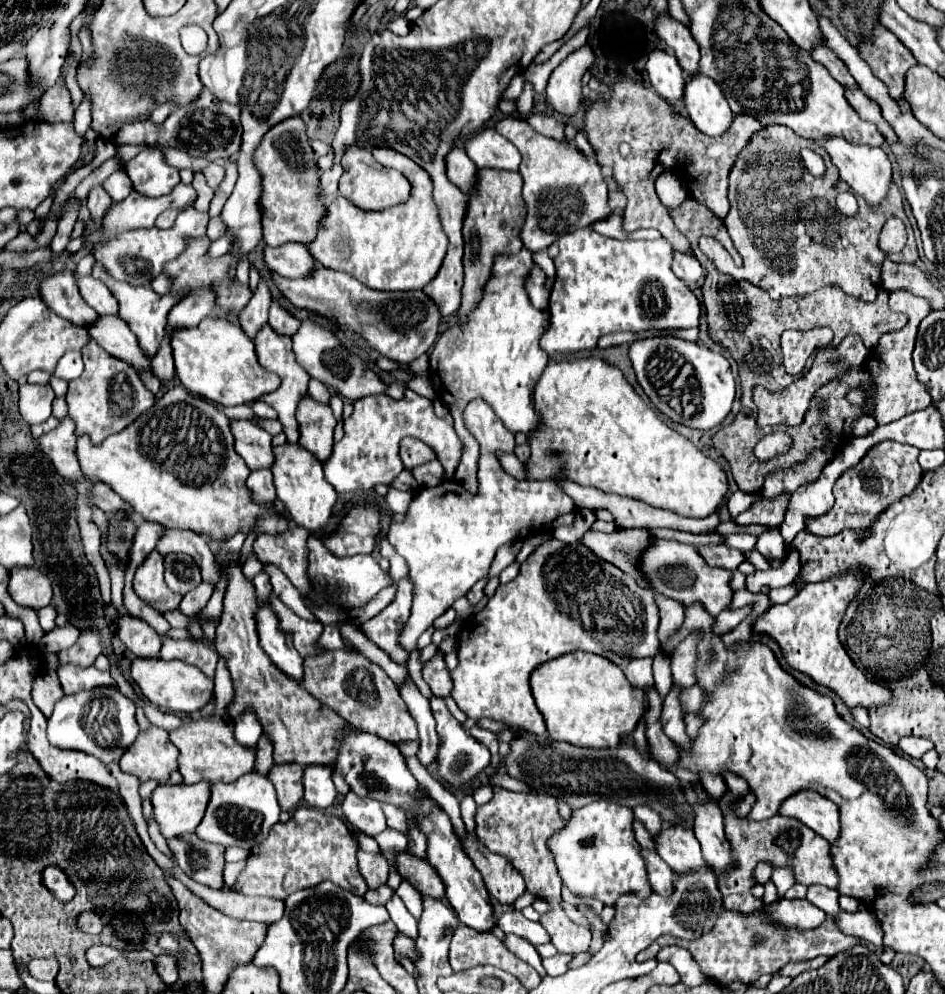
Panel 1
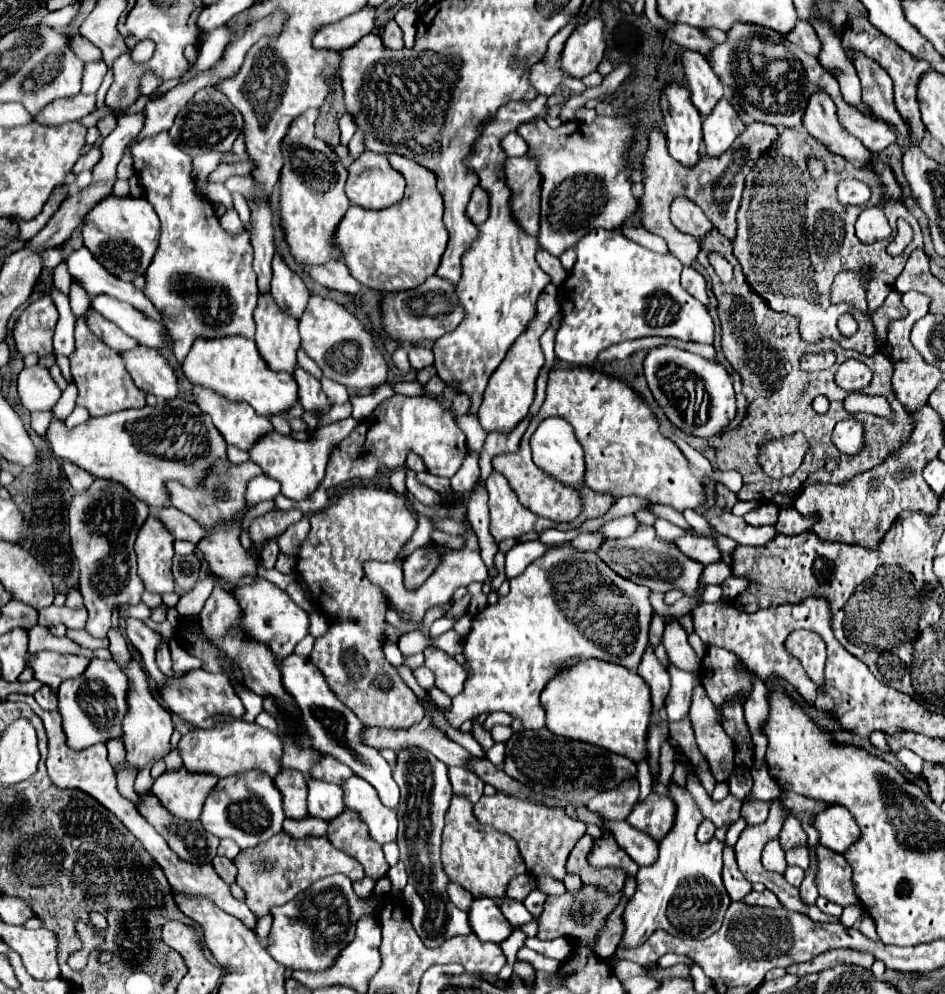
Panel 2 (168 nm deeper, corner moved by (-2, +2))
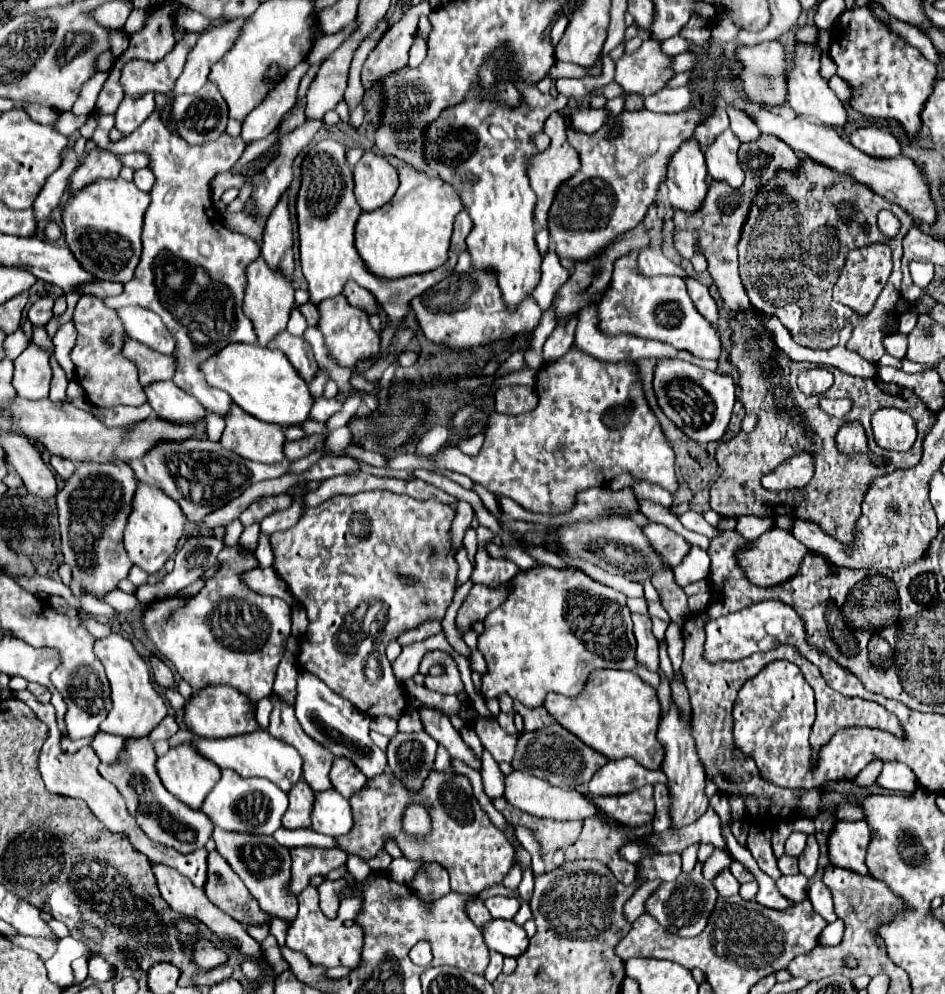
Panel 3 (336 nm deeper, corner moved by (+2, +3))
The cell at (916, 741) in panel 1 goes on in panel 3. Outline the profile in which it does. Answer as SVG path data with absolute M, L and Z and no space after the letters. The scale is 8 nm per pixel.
M886 762L878 776L878 784L892 792L904 792L904 794L912 794L918 786L914 772L904 762Z

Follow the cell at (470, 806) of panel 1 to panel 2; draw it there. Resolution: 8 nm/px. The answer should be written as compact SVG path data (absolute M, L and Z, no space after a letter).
M452 767L450 769L450 783L452 783L452 789L454 789L456 795L464 795L472 803L476 803L482 797L484 781L476 775L472 775L470 771L462 769L462 767Z

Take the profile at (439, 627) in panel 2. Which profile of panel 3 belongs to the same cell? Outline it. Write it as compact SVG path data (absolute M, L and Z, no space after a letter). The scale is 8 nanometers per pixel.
M469 527L468 530L466 530L463 543L467 550L468 559L470 560L472 566L475 566L475 555L478 547L477 547L476 530L474 528Z

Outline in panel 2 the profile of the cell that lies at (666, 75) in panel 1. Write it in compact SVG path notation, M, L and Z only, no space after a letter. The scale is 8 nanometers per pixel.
M668 85L662 95L664 123L668 129L668 153L682 165L694 167L700 161L702 119L682 85Z

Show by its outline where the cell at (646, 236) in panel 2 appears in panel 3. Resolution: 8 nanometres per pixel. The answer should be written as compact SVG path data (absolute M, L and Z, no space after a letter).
M646 246L640 250L640 256L638 256L638 266L644 274L676 274L680 272L680 278L686 276L686 272L674 264L672 260L668 260L660 250L652 248L652 246Z

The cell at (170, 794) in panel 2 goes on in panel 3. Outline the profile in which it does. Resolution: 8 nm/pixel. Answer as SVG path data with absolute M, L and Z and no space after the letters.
M190 742L168 750L162 758L158 758L156 762L156 770L160 774L160 780L164 784L164 788L174 794L180 802L184 802L186 806L190 806L192 810L198 810L204 802L204 798L210 794L210 790L216 786L216 782L220 780L220 768L212 766L212 762L208 762L206 758L202 758Z

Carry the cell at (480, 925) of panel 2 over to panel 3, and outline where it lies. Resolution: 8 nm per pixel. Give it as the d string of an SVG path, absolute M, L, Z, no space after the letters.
M492 920L488 926L482 926L482 934L486 946L504 956L520 956L528 946L524 928L516 926L512 920Z

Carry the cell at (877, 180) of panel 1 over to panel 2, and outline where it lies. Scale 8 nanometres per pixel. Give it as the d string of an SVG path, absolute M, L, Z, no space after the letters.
M816 91L810 95L804 109L802 125L812 137L820 139L828 147L828 151L842 155L848 161L858 161L860 167L866 167L872 161L872 155L860 143L860 139L844 131L842 123L838 121L836 105L826 91Z

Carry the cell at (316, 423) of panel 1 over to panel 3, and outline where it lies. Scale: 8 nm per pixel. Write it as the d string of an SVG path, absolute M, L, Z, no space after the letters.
M284 332L284 334L278 334L268 344L268 348L284 352L286 358L290 360L290 364L296 368L296 372L306 380L306 384L312 382L312 378L318 372L318 364L312 356L310 346L304 342L304 338L296 338L296 336L290 336L288 332Z

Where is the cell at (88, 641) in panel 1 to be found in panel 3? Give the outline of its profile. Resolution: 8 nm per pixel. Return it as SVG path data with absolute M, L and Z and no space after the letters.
M80 462L74 476L56 496L64 562L72 568L72 578L80 582L86 596L104 600L106 594L118 588L120 580L128 578L132 562L126 556L122 534L132 512L136 486L138 478L122 462Z

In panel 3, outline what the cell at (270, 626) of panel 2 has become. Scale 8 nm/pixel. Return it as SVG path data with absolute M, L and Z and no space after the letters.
M224 546L218 560L222 568L196 596L154 602L144 612L142 624L156 648L194 690L208 684L226 684L256 704L272 692L276 668L292 632L292 610L284 600L256 594L240 582L240 572L258 566L255 555L242 555L240 546Z

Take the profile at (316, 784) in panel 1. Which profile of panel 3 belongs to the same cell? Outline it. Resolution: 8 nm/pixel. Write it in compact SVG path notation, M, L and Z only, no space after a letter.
M334 788L324 790L324 794L314 794L312 808L312 828L326 836L340 836L352 828L350 804Z

